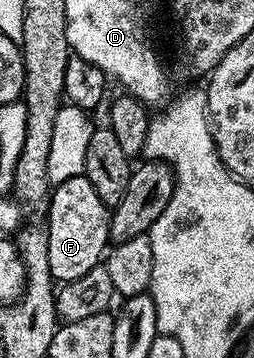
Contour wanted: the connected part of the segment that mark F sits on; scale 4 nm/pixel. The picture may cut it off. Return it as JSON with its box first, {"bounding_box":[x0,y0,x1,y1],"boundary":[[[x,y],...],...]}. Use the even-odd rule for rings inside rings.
{"bounding_box":[44,174,111,284],"boundary":[[[85,174],[68,177],[68,181],[51,190],[44,226],[48,233],[50,276],[55,281],[59,284],[76,281],[76,277],[84,277],[88,269],[103,262],[110,243],[110,212],[111,208],[100,201],[100,193],[92,189],[92,181],[88,181]]]}

